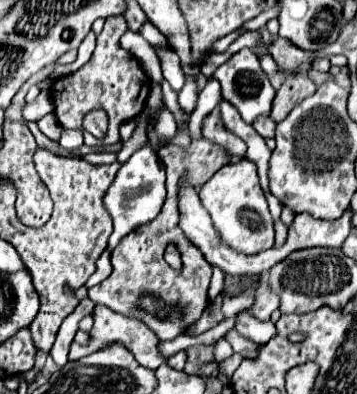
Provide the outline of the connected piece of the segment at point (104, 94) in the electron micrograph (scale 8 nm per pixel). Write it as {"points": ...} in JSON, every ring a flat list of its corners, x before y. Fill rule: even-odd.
{"points":[[107,17,105,27,101,35,97,37,97,47,93,51,93,57,79,71,59,77,51,87,51,95,55,103,55,117,59,125,65,129,83,131,83,117,87,115,87,111,93,111,93,109,107,111,111,123,109,123,109,133,103,139,95,139,87,131,83,131,87,139,85,145,91,145,91,147,95,147,97,143,117,143,119,125,129,119,135,119,143,111,145,101,149,97,149,77,141,69,139,61,129,51,125,51,119,43,125,31,127,31,125,17]]}

